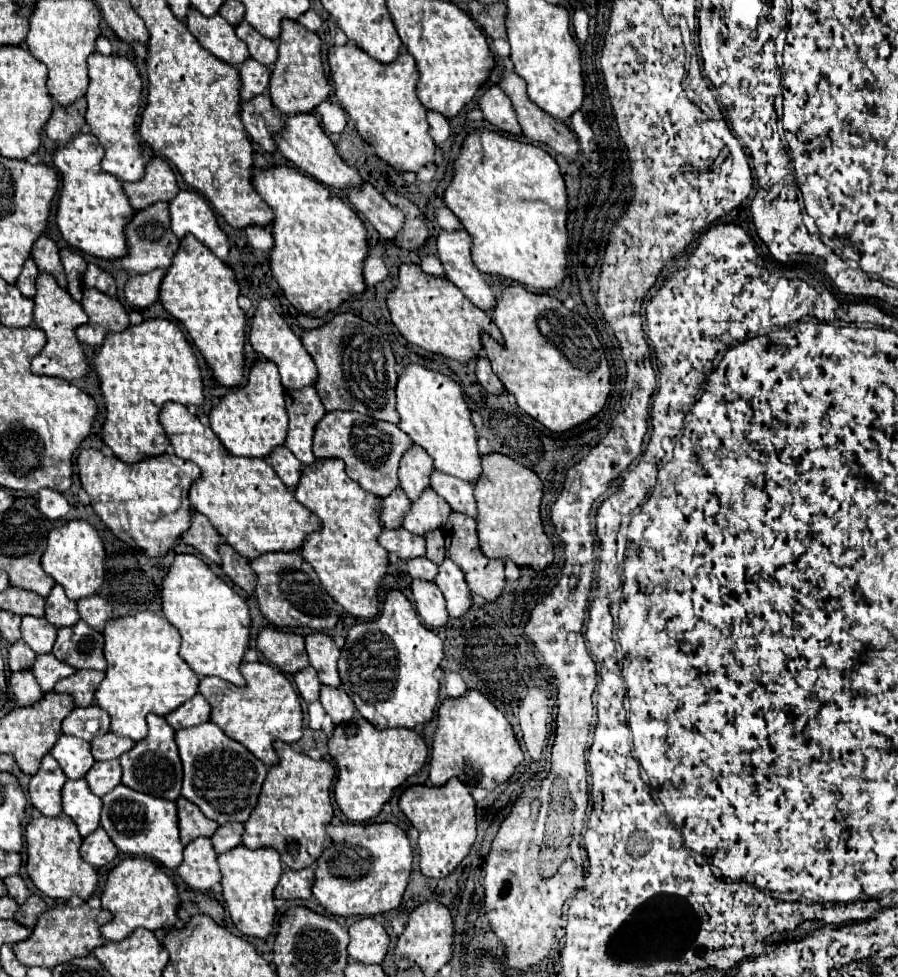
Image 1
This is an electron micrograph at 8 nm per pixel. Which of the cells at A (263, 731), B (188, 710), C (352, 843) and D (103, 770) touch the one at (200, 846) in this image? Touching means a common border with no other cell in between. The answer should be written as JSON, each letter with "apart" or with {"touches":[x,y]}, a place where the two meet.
{"A":"apart","B":"apart","C":"apart","D":"apart"}

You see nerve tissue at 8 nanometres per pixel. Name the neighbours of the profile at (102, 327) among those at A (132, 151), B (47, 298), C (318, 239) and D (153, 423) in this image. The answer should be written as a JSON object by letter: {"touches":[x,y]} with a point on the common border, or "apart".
{"A":"apart","B":{"touches":[82,325]},"C":"apart","D":{"touches":[114,332]}}

